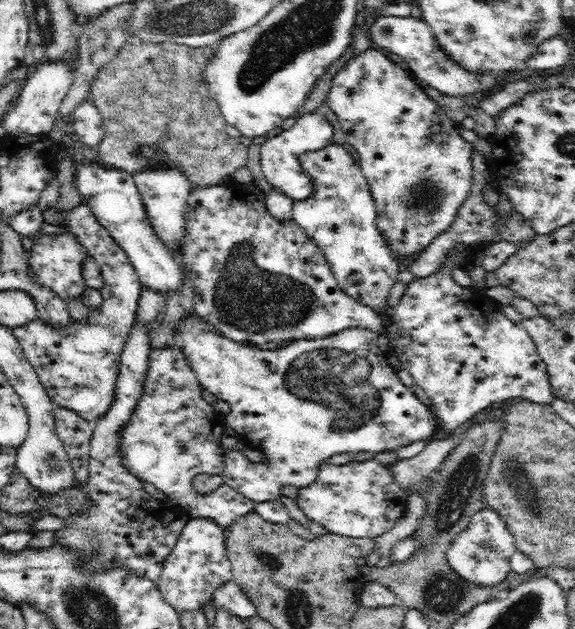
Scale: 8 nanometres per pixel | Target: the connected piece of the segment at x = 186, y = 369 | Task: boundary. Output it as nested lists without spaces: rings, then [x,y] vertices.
[[[174,345],[152,347],[149,356],[144,391],[128,423],[121,427],[119,452],[123,464],[138,479],[149,481],[165,493],[170,503],[190,518],[212,519],[225,530],[238,518],[254,512],[256,502],[226,484],[209,494],[198,494],[192,488],[192,479],[196,475],[209,473],[222,476],[224,471],[217,412],[202,398],[203,387],[181,348]]]

